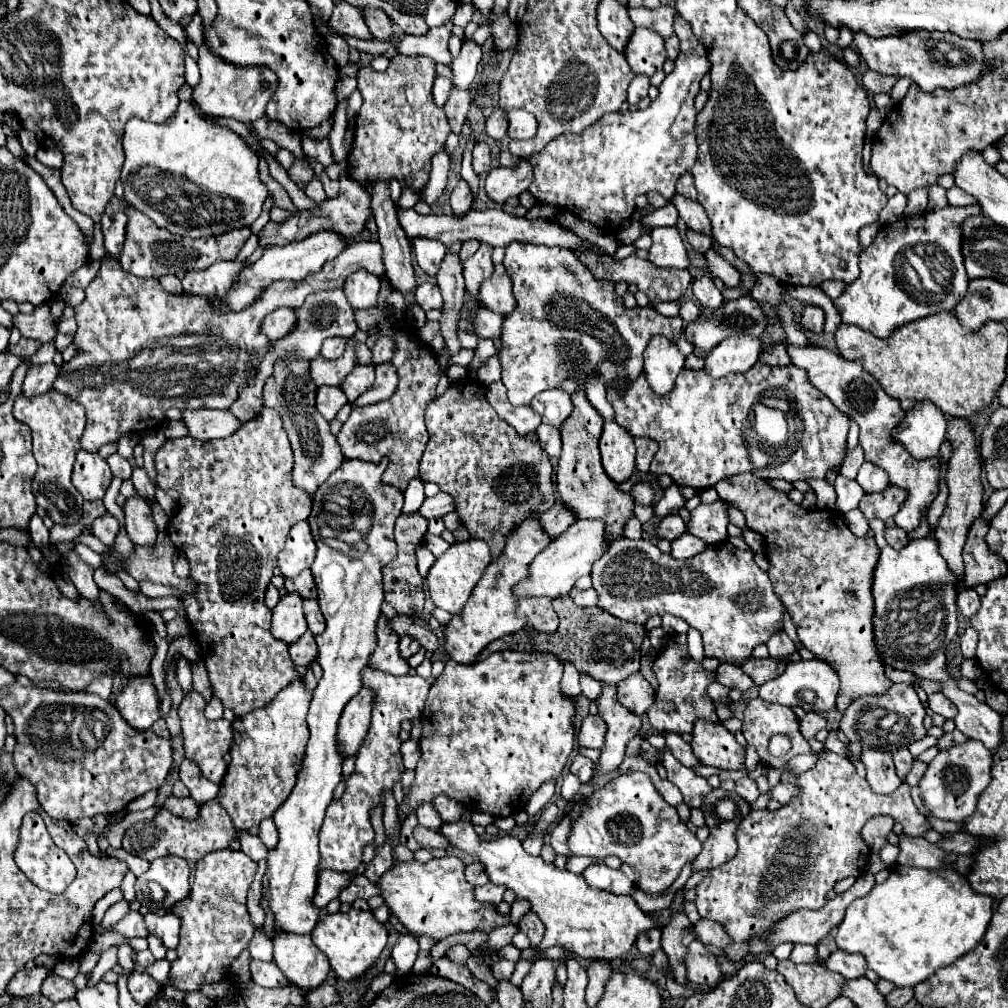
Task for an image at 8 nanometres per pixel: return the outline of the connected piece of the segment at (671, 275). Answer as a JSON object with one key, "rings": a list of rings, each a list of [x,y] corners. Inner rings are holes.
{"rings":[[[603,254],[603,264],[599,264],[599,268],[595,268],[595,264],[591,264],[591,260],[587,260],[587,256],[581,256],[583,264],[589,266],[591,274],[593,276],[599,276],[601,280],[613,280],[613,282],[619,282],[619,280],[625,280],[627,284],[637,284],[641,292],[647,294],[649,302],[655,306],[659,302],[669,302],[669,300],[677,300],[685,294],[687,286],[693,282],[693,276],[687,268],[683,270],[667,270],[667,268],[655,268],[649,260],[641,260],[637,258],[635,254],[627,256],[623,262],[615,262],[609,254]]]}

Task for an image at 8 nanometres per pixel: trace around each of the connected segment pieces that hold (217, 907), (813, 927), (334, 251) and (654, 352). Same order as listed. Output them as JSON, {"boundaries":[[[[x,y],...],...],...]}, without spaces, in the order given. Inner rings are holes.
{"boundaries":[[[[209,852],[195,862],[195,882],[187,900],[175,904],[171,912],[181,920],[181,940],[177,946],[179,958],[171,964],[169,984],[163,986],[163,996],[183,1000],[187,992],[199,990],[201,984],[221,982],[229,974],[231,962],[249,946],[253,938],[253,922],[247,912],[247,890],[257,872],[253,862],[243,852]]],[[[863,872],[863,874],[857,878],[857,882],[855,882],[847,892],[837,894],[833,900],[829,900],[829,902],[825,904],[823,910],[819,910],[819,912],[811,912],[811,910],[795,912],[795,916],[789,916],[787,920],[783,920],[783,924],[779,924],[779,928],[773,928],[773,932],[771,932],[771,944],[763,944],[763,940],[755,940],[755,944],[751,944],[751,952],[755,952],[755,954],[761,954],[761,952],[773,952],[773,948],[775,948],[777,944],[781,944],[781,942],[819,944],[819,940],[823,940],[823,938],[831,932],[831,928],[835,928],[835,926],[843,920],[847,906],[849,906],[855,898],[861,898],[861,896],[869,894],[873,886],[875,886],[875,878],[873,878],[873,874]]],[[[317,232],[317,234],[307,236],[305,240],[291,242],[287,246],[283,246],[283,248],[267,248],[263,252],[263,256],[255,264],[245,266],[239,272],[239,278],[231,284],[231,288],[229,288],[229,292],[225,296],[209,296],[207,302],[219,314],[241,312],[243,308],[247,308],[255,300],[259,300],[261,292],[267,290],[275,280],[295,280],[295,282],[303,280],[305,276],[319,272],[325,262],[337,258],[345,248],[347,248],[347,238],[337,234],[337,232]]],[[[653,336],[645,348],[645,376],[657,394],[667,394],[683,368],[685,356],[677,344],[665,336]]]]}

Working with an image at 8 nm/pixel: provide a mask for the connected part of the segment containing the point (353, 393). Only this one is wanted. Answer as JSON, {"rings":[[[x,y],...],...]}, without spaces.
{"rings":[[[355,366],[351,374],[347,374],[347,378],[343,380],[343,384],[339,384],[339,388],[343,390],[343,394],[347,396],[349,402],[357,400],[371,384],[375,382],[375,370],[373,366]]]}

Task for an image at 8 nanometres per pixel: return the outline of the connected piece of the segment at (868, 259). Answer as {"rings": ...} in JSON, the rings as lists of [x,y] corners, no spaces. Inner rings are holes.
{"rings":[[[979,206],[923,212],[919,216],[903,216],[883,226],[877,238],[859,254],[861,276],[847,284],[845,292],[833,300],[841,314],[841,322],[853,324],[879,338],[889,338],[897,328],[955,308],[963,292],[967,292],[967,272],[961,256],[959,222],[971,214],[983,214]]]}

